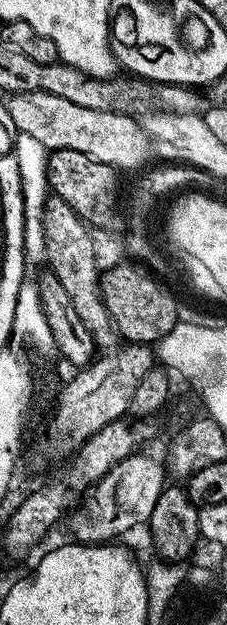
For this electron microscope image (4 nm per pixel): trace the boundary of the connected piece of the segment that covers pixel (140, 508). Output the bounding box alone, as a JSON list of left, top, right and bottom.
[75,443,166,543]

